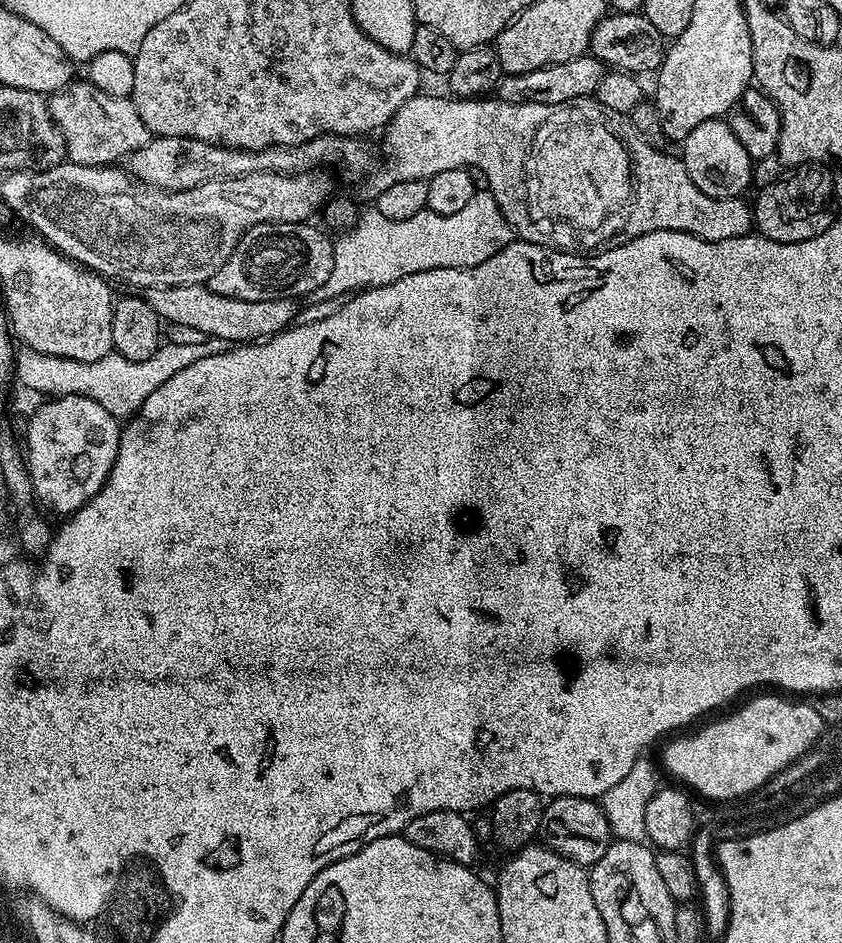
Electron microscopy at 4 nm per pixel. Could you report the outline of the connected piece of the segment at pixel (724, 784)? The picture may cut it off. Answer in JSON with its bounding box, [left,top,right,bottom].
[664,696,825,802]

